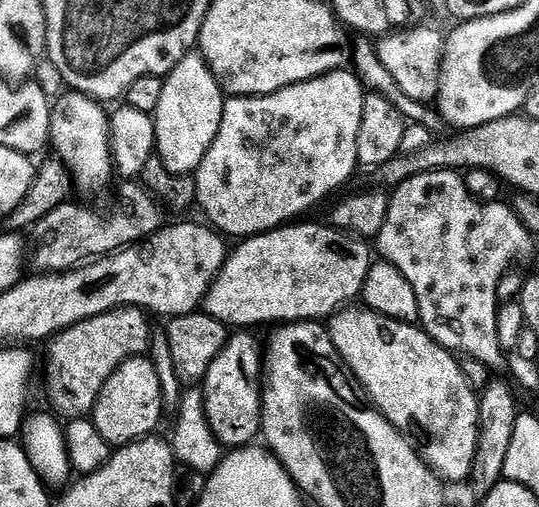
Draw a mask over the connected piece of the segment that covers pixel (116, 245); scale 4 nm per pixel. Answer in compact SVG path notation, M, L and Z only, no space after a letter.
M124 180L119 184L120 191L112 202L112 210L105 214L92 206L79 206L76 200L69 200L31 226L31 265L33 262L37 271L46 274L62 274L65 270L85 265L89 260L117 253L161 229L161 203L139 181Z

